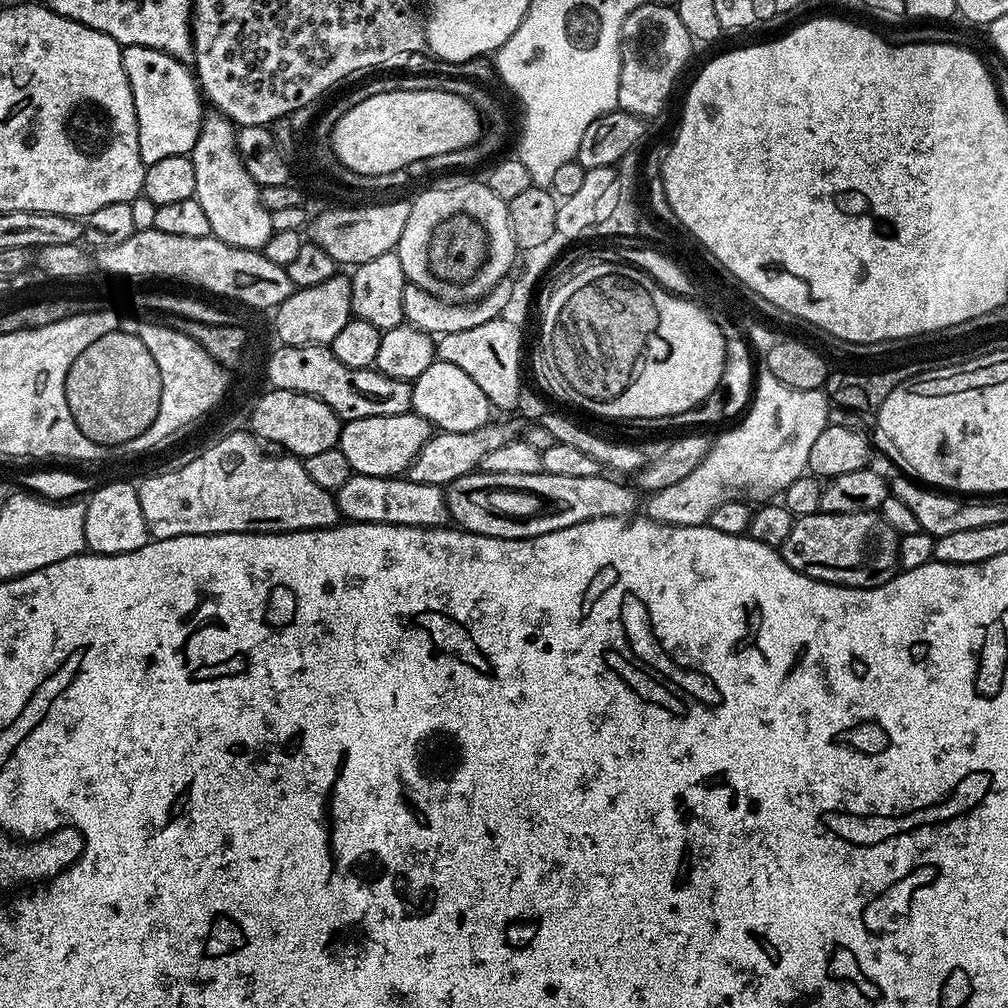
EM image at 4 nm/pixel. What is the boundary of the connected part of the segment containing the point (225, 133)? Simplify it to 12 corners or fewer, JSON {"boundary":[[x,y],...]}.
{"boundary":[[208,114],[190,154],[212,235],[263,250],[272,213],[236,149]]}

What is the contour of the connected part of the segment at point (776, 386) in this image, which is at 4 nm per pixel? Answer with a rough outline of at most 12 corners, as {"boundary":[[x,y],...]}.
{"boundary":[[755,377],[741,424],[647,499],[659,524],[707,524],[722,502],[805,475],[828,427],[821,389]]}

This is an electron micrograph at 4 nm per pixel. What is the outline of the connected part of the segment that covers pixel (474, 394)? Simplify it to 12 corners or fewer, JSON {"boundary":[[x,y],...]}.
{"boundary":[[433,360],[412,411],[441,432],[470,432],[494,409],[466,370]]}

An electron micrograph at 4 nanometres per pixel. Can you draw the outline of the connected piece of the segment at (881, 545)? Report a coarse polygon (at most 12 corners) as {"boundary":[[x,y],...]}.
{"boundary":[[879,511],[796,516],[778,551],[798,574],[877,588],[900,568]]}

